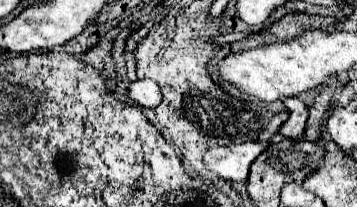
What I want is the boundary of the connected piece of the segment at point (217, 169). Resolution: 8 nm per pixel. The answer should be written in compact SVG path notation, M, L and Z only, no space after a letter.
M249 140L241 144L231 144L225 148L207 150L203 162L205 166L227 182L245 182L249 176L249 166L253 160L269 148L271 142Z

